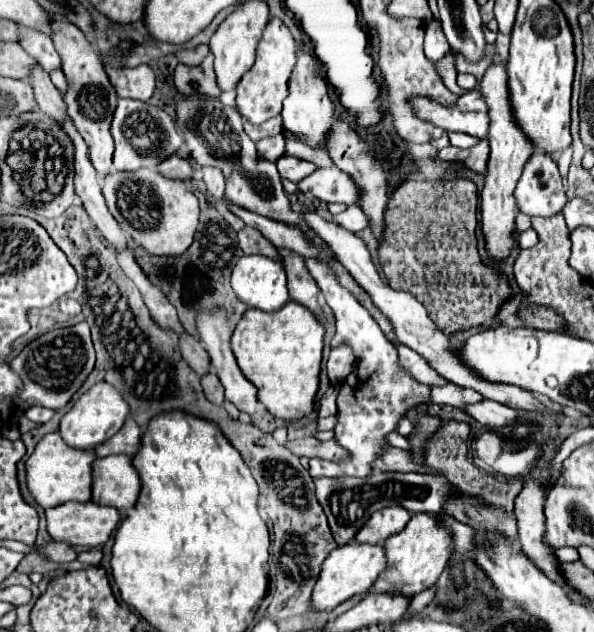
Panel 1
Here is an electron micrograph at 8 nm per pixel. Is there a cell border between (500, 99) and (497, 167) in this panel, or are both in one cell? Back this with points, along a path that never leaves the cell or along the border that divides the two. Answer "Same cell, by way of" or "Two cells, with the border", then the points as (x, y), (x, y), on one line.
Same cell, by way of (500, 158)

